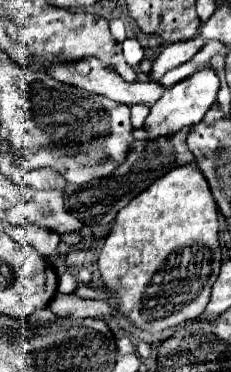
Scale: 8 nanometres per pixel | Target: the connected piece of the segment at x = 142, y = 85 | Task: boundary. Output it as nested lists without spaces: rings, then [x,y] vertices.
[[[81,58],[79,62],[63,62],[63,60],[57,60],[51,64],[51,70],[49,74],[55,78],[55,80],[61,80],[65,84],[73,84],[77,88],[83,88],[87,92],[95,92],[95,94],[101,94],[105,98],[111,98],[115,102],[121,102],[125,106],[151,106],[155,104],[155,100],[159,100],[159,96],[163,96],[163,92],[167,90],[165,86],[155,84],[155,82],[125,82],[115,70],[107,70],[97,58]]]

